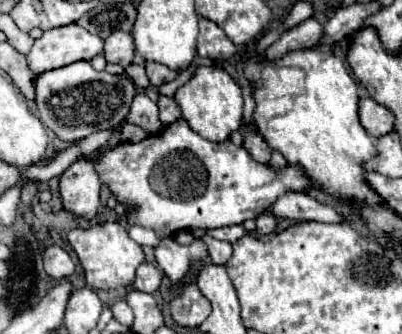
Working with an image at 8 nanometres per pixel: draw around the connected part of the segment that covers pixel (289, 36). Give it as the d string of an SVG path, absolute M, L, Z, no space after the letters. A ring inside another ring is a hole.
M309 17L303 23L299 23L297 27L293 27L291 31L287 31L277 43L273 43L265 51L265 57L267 59L279 59L289 51L315 47L321 39L323 39L323 25L317 19Z

